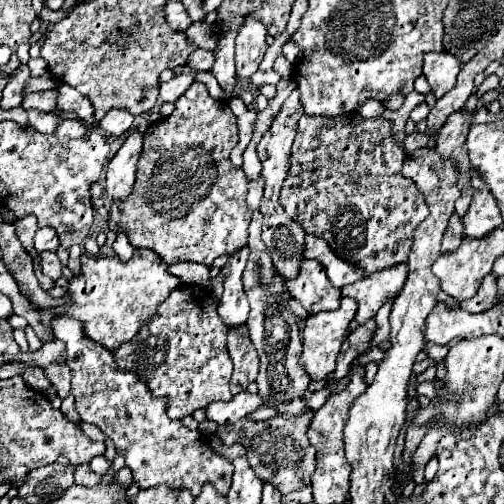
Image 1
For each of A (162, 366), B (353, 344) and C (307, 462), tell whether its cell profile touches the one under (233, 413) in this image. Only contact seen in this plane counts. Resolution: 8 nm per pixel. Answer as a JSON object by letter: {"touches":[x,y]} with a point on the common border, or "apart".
{"A":{"touches":[218,401]},"B":"apart","C":{"touches":[233,423]}}

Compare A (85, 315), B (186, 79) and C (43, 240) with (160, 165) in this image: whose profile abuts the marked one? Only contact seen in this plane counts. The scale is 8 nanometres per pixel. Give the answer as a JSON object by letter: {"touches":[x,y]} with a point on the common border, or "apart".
{"A":{"touches":[154,254]},"B":{"touches":[184,92]},"C":"apart"}

